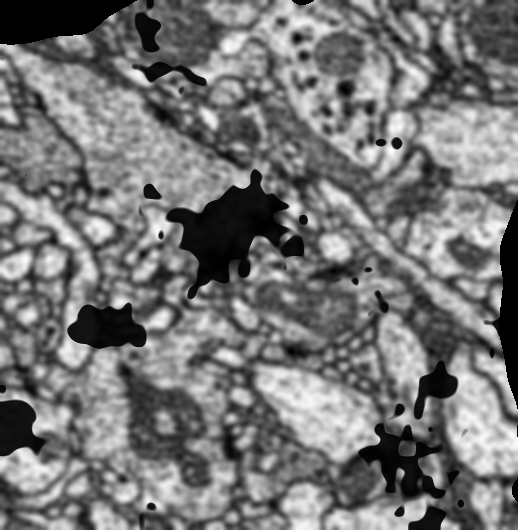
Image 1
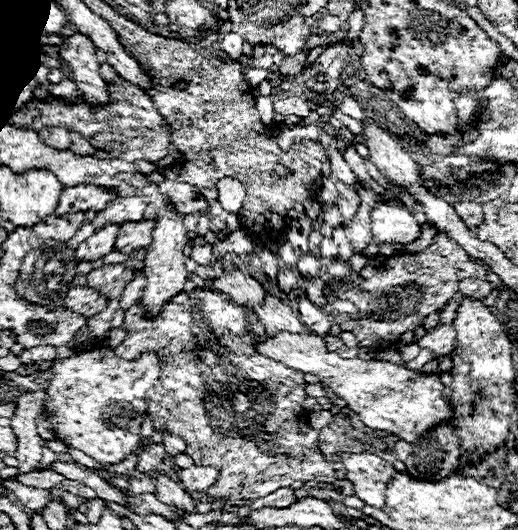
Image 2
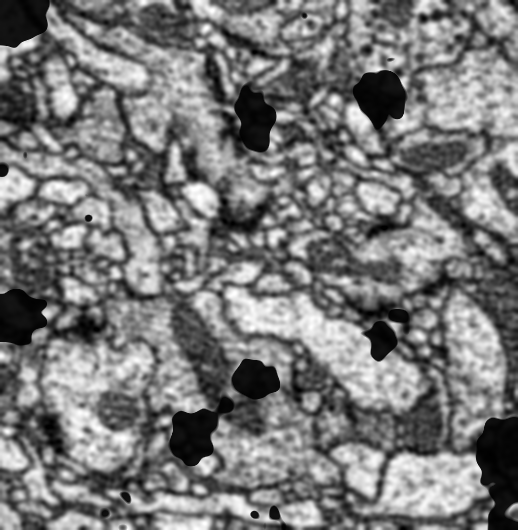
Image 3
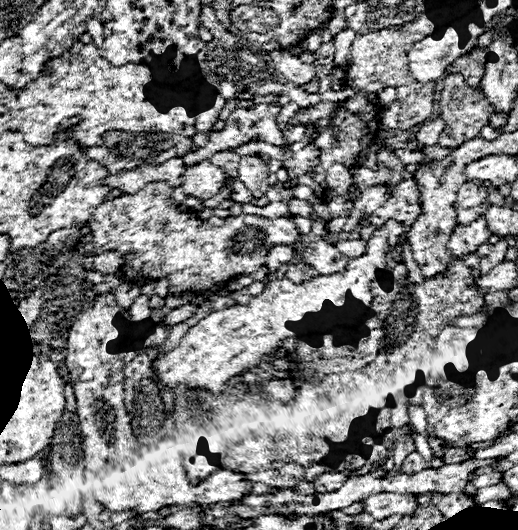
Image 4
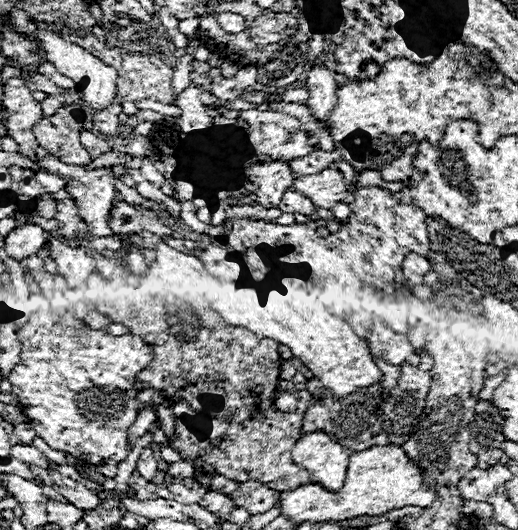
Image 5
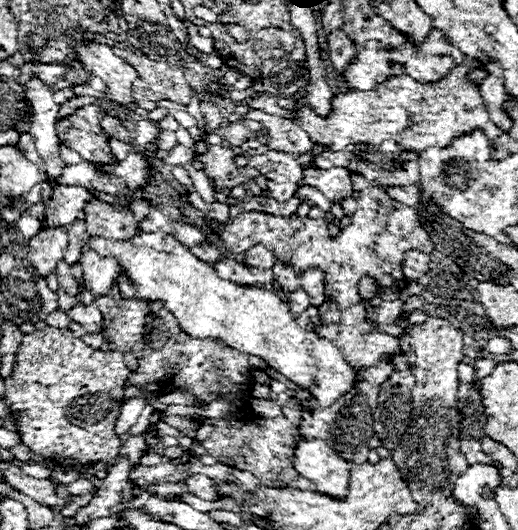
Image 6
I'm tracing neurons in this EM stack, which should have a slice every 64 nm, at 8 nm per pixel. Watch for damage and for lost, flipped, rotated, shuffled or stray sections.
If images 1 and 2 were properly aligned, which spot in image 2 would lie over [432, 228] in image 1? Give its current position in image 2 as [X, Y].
[511, 216]

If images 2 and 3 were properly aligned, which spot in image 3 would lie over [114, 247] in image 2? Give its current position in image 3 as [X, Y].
[86, 243]

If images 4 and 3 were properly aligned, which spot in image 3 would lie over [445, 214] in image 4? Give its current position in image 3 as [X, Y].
[127, 229]

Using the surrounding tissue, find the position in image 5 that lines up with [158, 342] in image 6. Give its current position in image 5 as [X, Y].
[185, 325]

